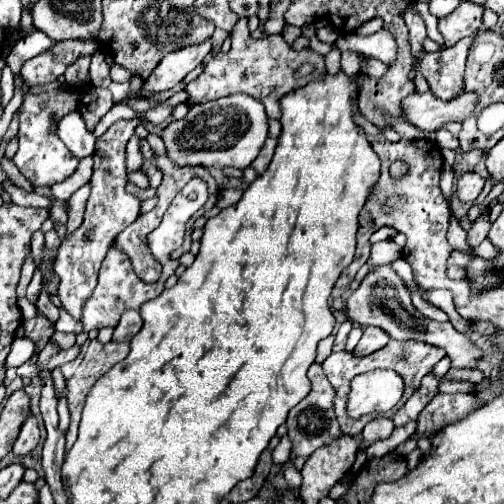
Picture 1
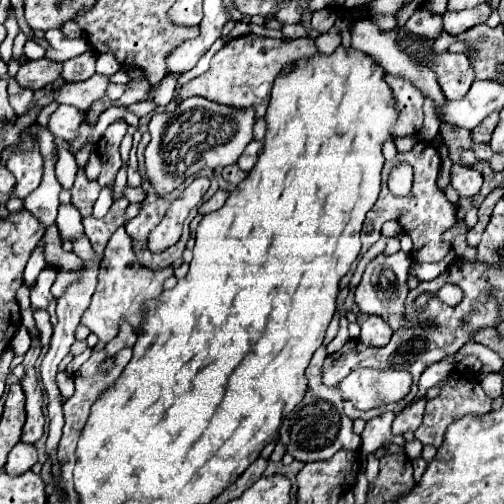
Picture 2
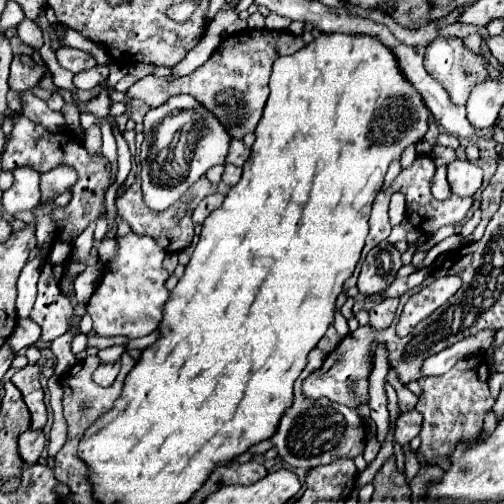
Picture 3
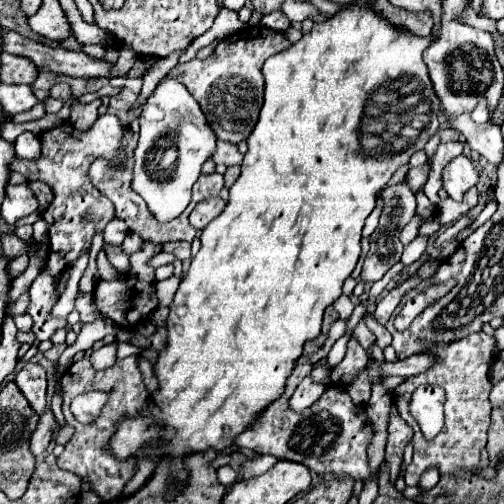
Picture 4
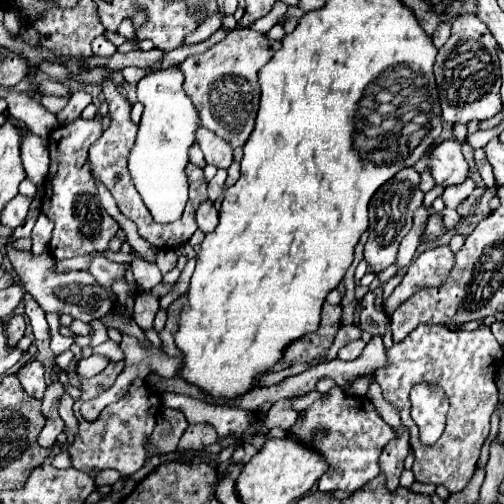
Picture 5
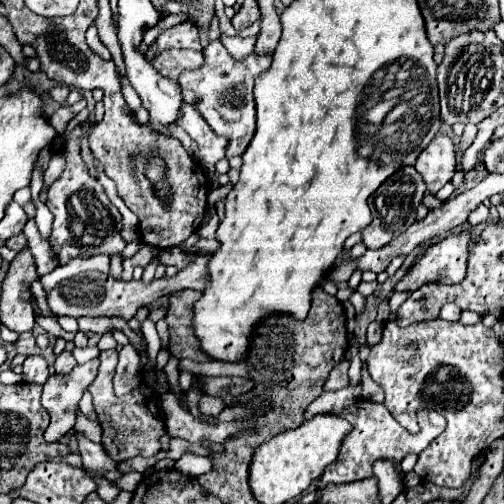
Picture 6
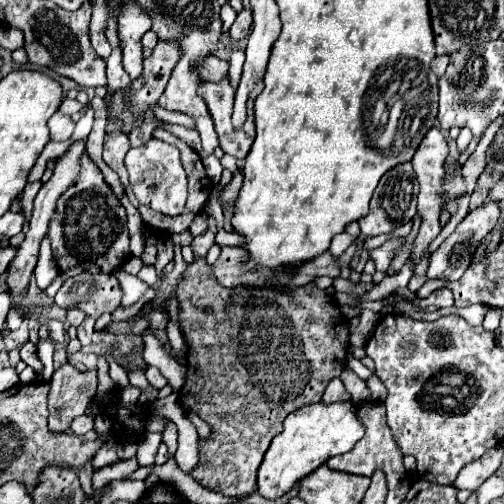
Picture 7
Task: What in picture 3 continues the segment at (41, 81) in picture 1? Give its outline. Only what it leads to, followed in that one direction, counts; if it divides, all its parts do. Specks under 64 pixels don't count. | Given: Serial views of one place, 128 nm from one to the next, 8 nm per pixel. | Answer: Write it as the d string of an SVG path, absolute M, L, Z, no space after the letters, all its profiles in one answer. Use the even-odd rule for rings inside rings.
M14 56L12 58L12 66L10 66L10 88L24 92L24 90L32 90L38 80L42 78L44 68L40 64L36 64L30 56ZM112 61L106 65L96 65L94 68L84 70L74 75L73 84L81 90L90 90L109 76Z

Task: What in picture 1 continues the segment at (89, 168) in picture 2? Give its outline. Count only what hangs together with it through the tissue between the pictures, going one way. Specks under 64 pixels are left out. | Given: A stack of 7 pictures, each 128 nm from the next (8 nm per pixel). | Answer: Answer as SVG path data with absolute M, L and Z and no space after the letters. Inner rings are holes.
M90 182L84 184L82 188L78 188L72 198L68 200L68 224L66 224L66 232L68 234L74 234L80 224L82 224L82 216L84 216L84 206L86 206L86 200L90 196Z

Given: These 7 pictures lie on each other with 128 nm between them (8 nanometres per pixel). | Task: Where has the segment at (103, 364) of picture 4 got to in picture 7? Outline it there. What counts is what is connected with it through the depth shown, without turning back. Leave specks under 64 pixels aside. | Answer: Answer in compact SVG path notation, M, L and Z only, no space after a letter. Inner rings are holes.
M64 362L50 380L50 394L48 394L48 426L58 430L68 430L70 422L76 416L82 416L88 408L90 400L94 398L98 388L96 370L80 372L70 362Z

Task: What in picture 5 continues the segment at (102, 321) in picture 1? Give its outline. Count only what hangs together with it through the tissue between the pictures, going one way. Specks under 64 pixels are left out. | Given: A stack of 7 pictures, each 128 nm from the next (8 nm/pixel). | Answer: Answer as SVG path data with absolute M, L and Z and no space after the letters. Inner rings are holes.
M93 252L88 256L91 258L88 272L92 272L96 280L104 284L104 288L110 288L115 279L125 276L128 265L111 262L100 252Z

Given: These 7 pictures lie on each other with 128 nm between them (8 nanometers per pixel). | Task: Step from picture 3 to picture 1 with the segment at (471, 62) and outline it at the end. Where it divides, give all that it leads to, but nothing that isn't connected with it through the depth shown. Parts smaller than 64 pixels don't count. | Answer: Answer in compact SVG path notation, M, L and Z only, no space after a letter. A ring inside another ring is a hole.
M376 32L372 36L354 36L354 34L342 34L336 40L336 46L340 50L354 50L362 52L364 56L374 56L378 60L394 62L398 56L398 44L396 38L388 32ZM410 36L410 52L412 58L420 56L416 64L428 80L430 90L442 100L452 100L464 94L464 64L472 40L462 38L458 44L440 52L426 52L422 42L424 36Z

